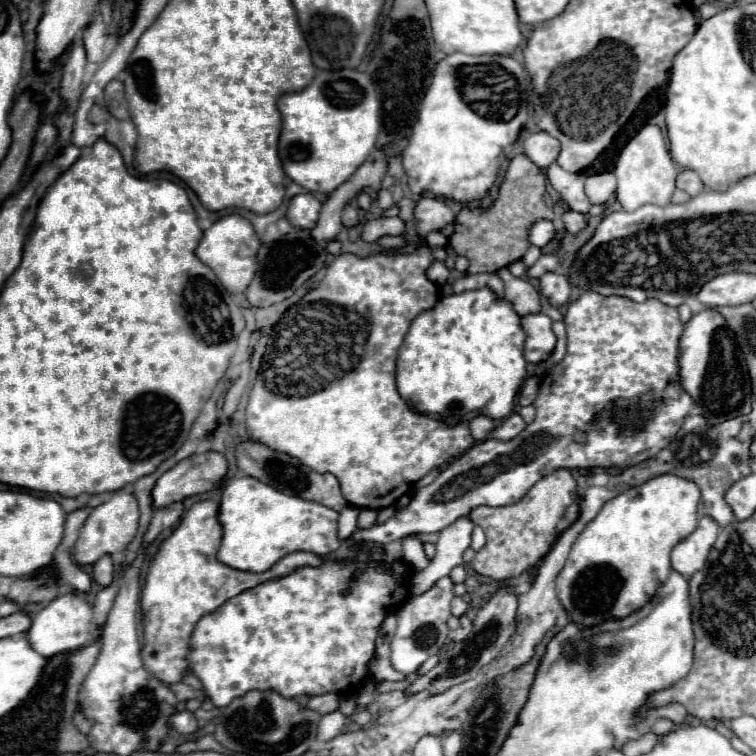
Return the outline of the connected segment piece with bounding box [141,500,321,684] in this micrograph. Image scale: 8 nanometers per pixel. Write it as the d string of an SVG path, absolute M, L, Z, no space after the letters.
M217 500L195 502L181 518L179 526L171 532L171 536L167 536L159 544L153 560L149 562L147 578L141 592L141 608L145 624L145 644L141 656L145 668L165 684L181 682L183 672L189 668L187 660L189 638L201 616L217 610L225 600L261 582L287 576L299 566L321 564L321 558L315 554L293 552L261 574L229 568L217 560L217 550L223 538L223 526L217 516L219 516Z

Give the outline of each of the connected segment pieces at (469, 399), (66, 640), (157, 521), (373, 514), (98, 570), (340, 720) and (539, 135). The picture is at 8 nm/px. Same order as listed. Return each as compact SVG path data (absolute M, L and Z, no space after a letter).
M491 288L469 290L463 294L445 296L431 310L421 312L399 348L397 358L397 388L419 412L439 416L447 424L469 422L471 418L485 412L493 420L505 418L511 408L515 394L525 380L525 358L523 358L525 332L521 328L521 316L513 310L511 302L499 298Z
M67 592L57 596L49 606L45 606L39 614L33 616L33 624L29 628L27 638L33 650L37 650L45 658L51 658L87 646L91 640L91 630L93 630L93 610L89 602L81 594Z
M175 502L175 504L171 504L171 506L165 506L165 508L155 510L153 520L151 520L151 526L149 526L147 534L145 534L145 544L153 542L163 530L171 528L171 526L179 520L181 512L183 512L183 504L181 504L181 502Z
M361 508L357 526L359 528L371 528L375 524L375 520L377 520L377 510L365 510L365 508Z
M105 554L103 558L99 558L93 566L93 580L101 586L109 586L113 582L113 574L115 574L115 564L113 558L109 554Z
M333 712L333 714L325 714L319 722L319 732L317 732L317 740L319 742L327 742L331 738L335 738L341 730L341 726L347 722L347 718L341 712Z
M535 132L525 140L525 154L539 168L547 168L549 164L553 164L559 152L561 152L561 144L557 142L557 138L553 138L547 132Z

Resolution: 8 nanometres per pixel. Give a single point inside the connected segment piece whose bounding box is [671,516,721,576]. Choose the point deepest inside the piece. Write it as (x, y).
(689, 555)

